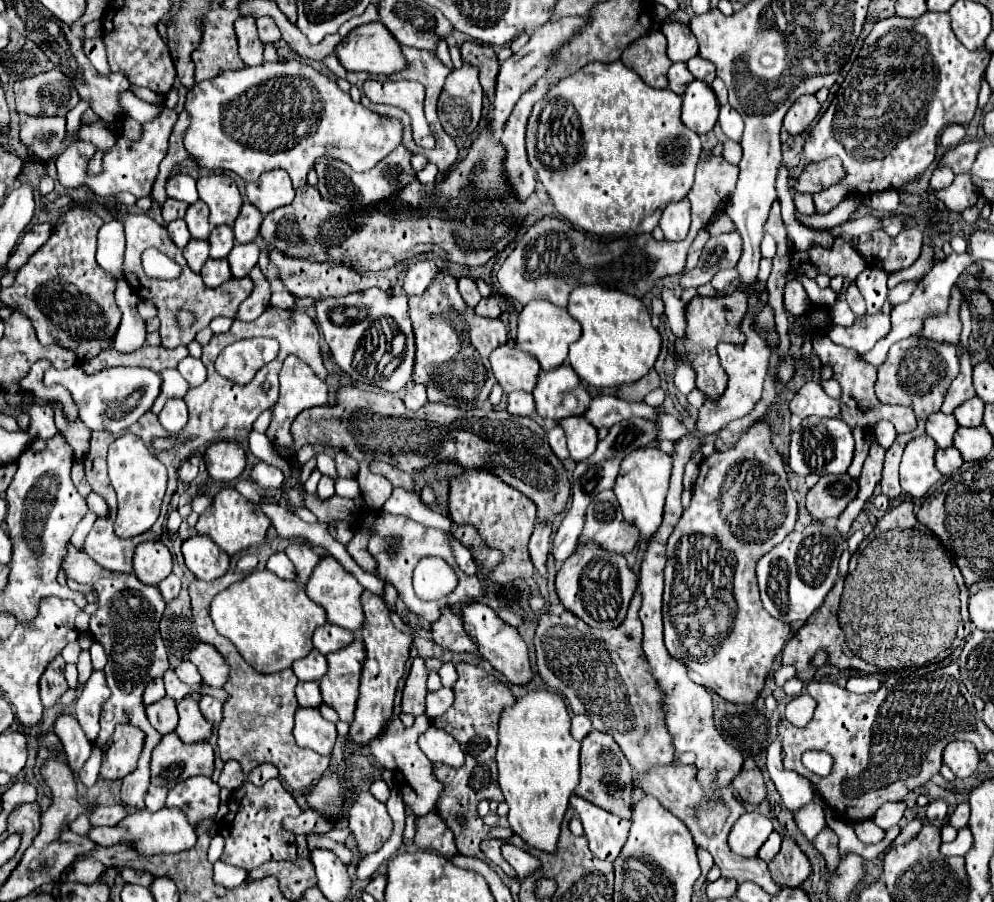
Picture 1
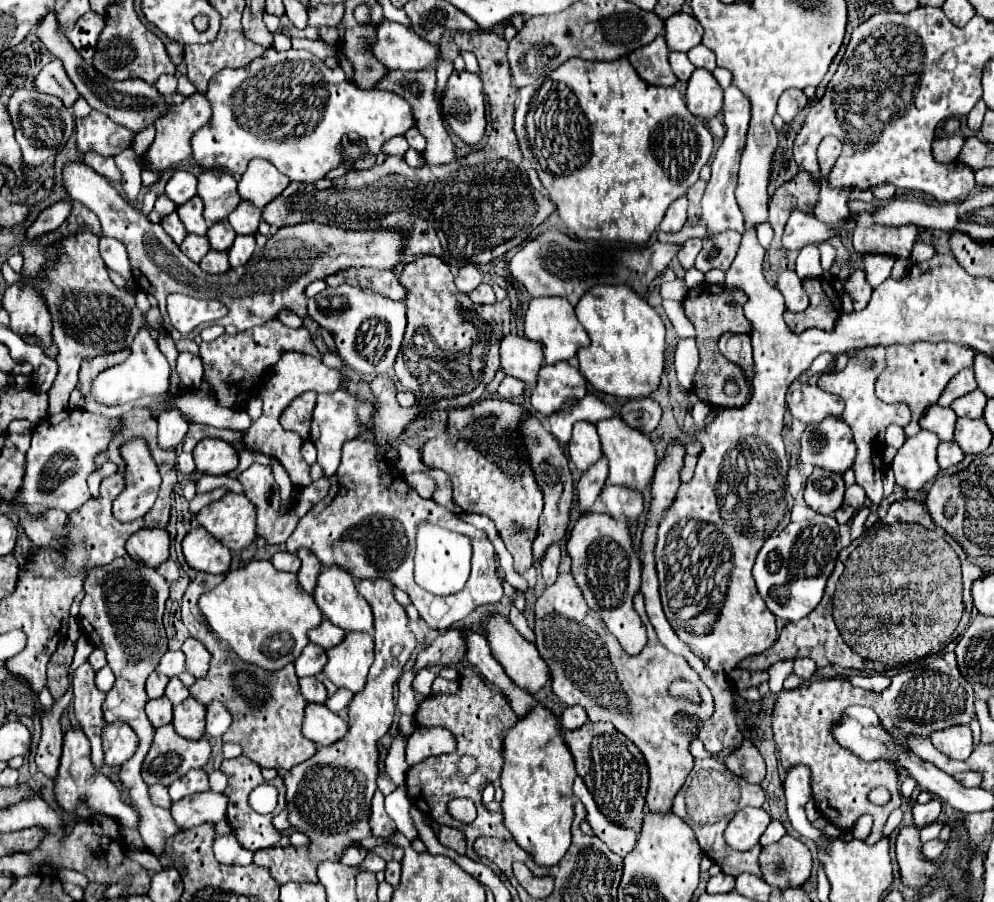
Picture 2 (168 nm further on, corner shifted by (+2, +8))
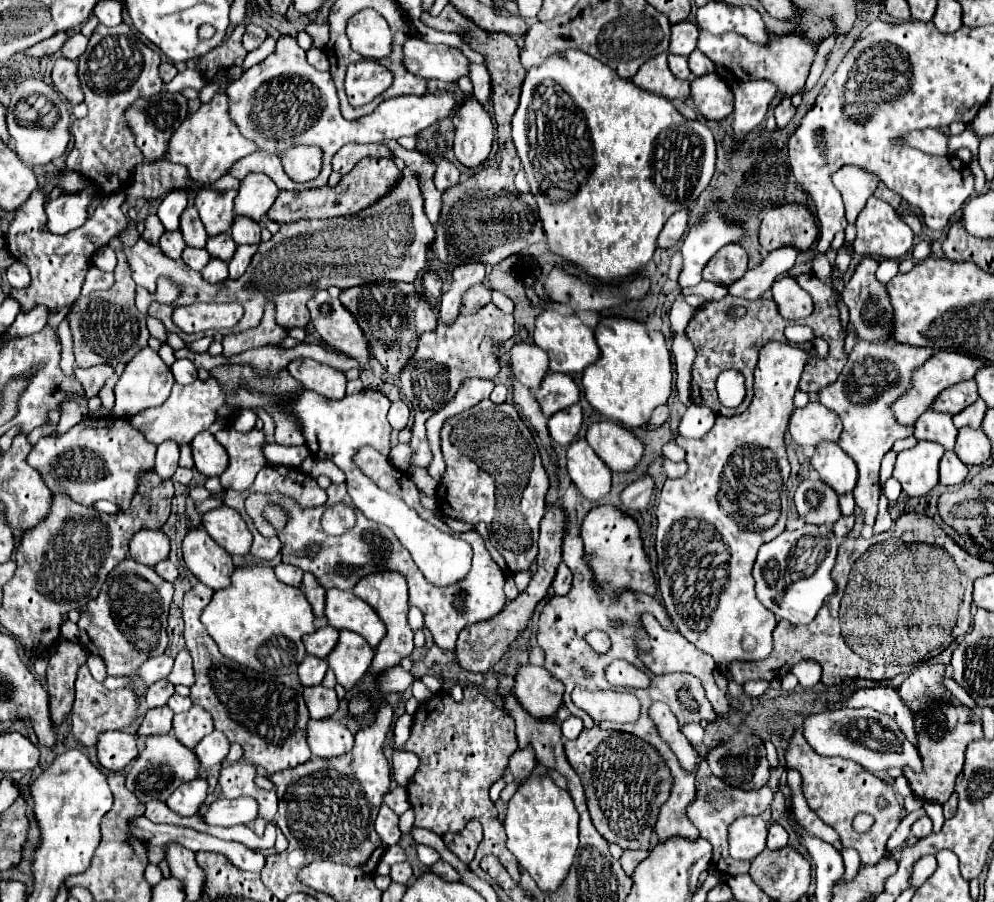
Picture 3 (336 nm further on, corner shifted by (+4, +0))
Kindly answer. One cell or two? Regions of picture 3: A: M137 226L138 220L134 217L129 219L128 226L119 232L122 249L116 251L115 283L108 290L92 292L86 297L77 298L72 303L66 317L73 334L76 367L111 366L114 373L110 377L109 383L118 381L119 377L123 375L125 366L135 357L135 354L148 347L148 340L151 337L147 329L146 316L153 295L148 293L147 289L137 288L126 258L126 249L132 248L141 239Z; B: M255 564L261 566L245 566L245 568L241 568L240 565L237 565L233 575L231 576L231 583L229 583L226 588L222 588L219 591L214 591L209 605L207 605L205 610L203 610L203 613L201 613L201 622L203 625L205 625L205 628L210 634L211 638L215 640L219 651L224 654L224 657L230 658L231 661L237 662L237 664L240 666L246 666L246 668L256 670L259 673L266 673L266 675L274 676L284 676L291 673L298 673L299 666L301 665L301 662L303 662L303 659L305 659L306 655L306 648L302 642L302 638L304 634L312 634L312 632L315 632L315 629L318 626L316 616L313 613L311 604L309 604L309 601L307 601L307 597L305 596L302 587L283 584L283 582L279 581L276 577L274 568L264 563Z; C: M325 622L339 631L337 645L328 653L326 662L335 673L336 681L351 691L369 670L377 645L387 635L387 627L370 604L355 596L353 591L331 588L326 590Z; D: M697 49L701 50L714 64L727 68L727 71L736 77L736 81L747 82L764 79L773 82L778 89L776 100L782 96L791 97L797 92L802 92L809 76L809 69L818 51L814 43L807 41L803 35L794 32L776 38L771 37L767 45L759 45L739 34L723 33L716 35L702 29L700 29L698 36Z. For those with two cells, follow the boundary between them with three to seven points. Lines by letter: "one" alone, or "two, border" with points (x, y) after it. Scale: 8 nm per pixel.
A: two, border (137, 288), (134, 291), (135, 306), (146, 315)
B: one
C: two, border (339, 631), (341, 629), (349, 629), (358, 633), (374, 649)
D: one

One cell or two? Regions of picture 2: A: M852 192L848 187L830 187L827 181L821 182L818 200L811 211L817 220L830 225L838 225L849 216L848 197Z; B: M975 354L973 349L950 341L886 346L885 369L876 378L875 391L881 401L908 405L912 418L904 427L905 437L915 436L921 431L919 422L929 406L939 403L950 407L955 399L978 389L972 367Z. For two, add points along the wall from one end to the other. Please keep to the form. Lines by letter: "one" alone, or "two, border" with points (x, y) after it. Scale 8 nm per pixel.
A: one
B: two, border (971, 367), (968, 366), (961, 369), (947, 383), (938, 397), (938, 402)

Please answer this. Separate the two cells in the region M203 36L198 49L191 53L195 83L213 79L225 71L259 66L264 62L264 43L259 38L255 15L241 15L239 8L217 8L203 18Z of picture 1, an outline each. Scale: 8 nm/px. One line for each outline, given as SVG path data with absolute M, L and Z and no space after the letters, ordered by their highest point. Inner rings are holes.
M217 8L207 12L203 18L203 36L198 49L191 53L191 59L194 63L195 83L204 82L213 79L225 71L237 71L245 68L243 59L239 57L238 41L234 29L234 23L242 17L239 8L227 9Z
M242 15L234 23L239 57L246 67L259 66L264 62L264 43L259 38L255 15Z

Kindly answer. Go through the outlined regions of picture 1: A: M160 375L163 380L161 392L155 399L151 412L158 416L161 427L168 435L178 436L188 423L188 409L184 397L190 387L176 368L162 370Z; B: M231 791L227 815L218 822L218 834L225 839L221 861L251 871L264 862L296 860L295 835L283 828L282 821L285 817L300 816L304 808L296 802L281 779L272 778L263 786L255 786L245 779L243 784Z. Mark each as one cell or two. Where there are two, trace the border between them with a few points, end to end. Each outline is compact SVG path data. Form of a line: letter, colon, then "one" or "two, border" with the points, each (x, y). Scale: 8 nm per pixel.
A: two, border (183, 399), (181, 397), (170, 399), (160, 410), (158, 416)
B: one

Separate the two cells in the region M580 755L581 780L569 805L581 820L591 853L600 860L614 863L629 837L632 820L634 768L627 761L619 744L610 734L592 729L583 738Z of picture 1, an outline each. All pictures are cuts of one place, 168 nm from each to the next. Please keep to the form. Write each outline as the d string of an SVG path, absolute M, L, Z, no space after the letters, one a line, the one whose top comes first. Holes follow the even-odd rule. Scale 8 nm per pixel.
M594 729L580 743L581 780L574 793L580 798L592 802L595 806L619 816L619 818L632 820L632 806L634 804L631 795L633 794L633 776L636 773L621 751L619 744L610 734Z
M572 794L569 805L581 820L591 853L614 863L629 837L631 822Z

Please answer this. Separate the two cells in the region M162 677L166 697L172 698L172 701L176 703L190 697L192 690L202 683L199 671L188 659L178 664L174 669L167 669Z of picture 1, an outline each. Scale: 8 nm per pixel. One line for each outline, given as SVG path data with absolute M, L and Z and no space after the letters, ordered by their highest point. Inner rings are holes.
M188 659L178 664L177 667L174 667L172 673L175 673L176 678L179 678L180 682L188 684L193 689L199 687L200 683L202 683L199 671L196 670L196 666Z
M167 669L162 677L166 697L172 698L172 701L176 703L182 702L186 697L190 697L189 695L193 688L189 687L188 684L180 682L179 678L176 678L175 673L172 673L172 669Z

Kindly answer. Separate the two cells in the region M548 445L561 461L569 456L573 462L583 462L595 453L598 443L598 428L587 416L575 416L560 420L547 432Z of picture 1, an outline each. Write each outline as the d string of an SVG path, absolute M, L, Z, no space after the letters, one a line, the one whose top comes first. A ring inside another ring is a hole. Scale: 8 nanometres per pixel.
M575 416L558 422L566 433L568 452L573 462L583 462L595 453L598 443L598 428L588 421L587 416Z
M555 424L554 428L547 432L547 440L548 445L550 445L553 450L553 453L555 453L561 461L570 456L570 452L568 452L566 433L560 424Z

